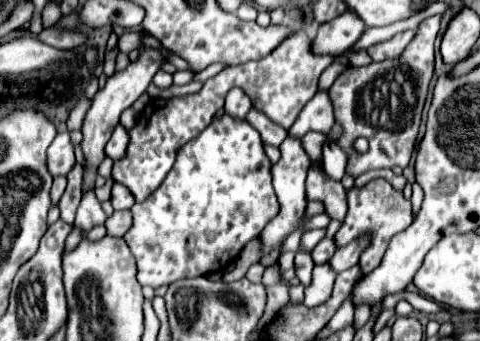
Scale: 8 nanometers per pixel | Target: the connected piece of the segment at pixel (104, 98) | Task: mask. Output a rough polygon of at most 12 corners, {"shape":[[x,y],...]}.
{"shape":[[146,48],[96,92],[84,124],[82,192],[98,166],[120,114],[146,92],[162,54]]}

